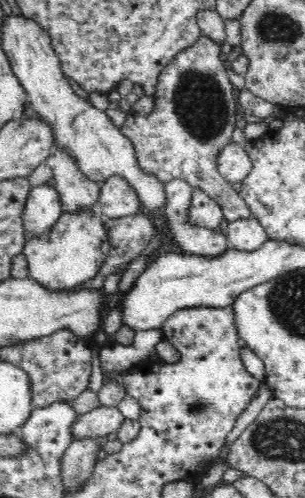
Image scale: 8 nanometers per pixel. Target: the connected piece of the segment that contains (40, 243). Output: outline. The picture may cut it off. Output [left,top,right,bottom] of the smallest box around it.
[22,207,111,289]

